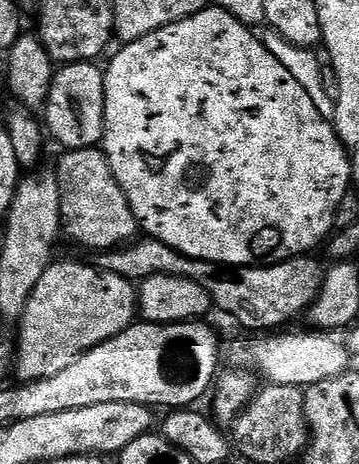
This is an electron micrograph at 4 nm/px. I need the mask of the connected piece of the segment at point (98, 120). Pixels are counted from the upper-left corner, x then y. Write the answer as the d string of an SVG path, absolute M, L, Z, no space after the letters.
M94 62L68 63L56 70L45 104L45 127L50 138L52 135L60 143L60 148L76 151L102 144L105 129L105 81L104 72L100 68L98 71L95 66Z

